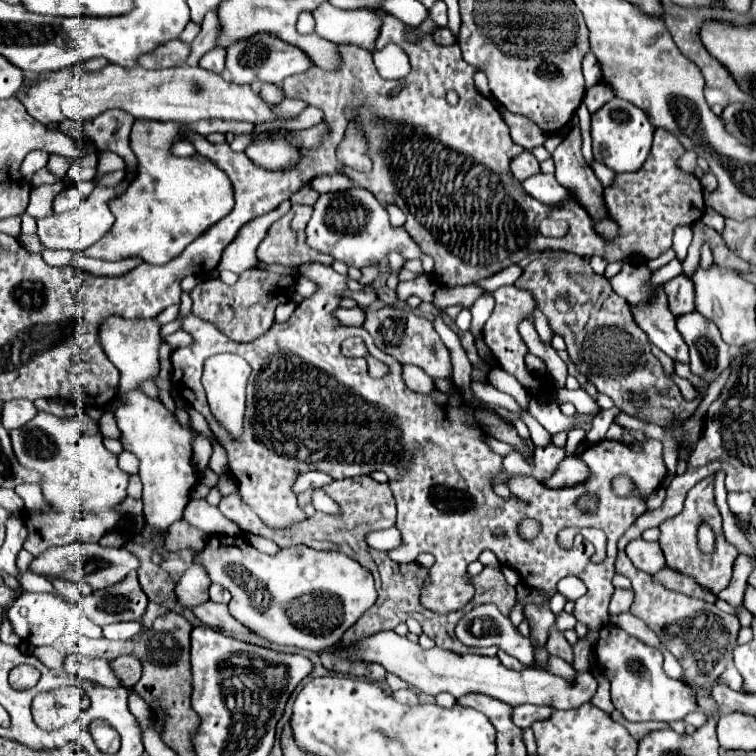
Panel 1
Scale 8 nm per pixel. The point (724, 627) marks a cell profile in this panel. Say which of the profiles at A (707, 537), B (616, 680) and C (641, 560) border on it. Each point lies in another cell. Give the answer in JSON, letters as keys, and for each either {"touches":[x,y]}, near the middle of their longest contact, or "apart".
{"A":"apart","B":{"touches":[689,684]},"C":{"touches":[635,566]}}

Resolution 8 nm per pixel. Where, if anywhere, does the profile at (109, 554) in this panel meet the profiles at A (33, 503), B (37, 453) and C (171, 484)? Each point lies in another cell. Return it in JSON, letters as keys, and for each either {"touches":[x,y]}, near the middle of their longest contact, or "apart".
{"A":"apart","B":{"touches":[67,544]},"C":"apart"}

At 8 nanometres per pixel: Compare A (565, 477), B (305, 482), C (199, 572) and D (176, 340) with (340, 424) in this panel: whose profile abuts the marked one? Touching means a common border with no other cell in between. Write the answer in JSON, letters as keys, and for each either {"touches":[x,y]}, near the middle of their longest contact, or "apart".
{"A":{"touches":[576,483]},"B":{"touches":[308,471]},"C":"apart","D":{"touches":[188,345]}}

